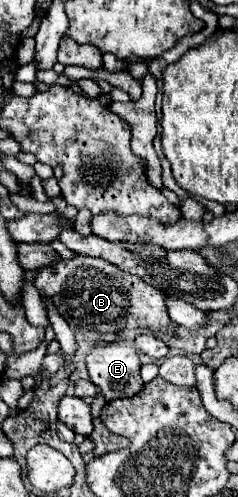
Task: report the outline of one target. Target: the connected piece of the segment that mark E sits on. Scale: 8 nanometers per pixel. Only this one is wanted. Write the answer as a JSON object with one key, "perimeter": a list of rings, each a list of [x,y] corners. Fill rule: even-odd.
{"perimeter":[[[114,342],[94,346],[86,354],[86,368],[90,380],[100,388],[102,396],[112,402],[116,398],[130,398],[142,390],[138,352],[128,342]]]}

